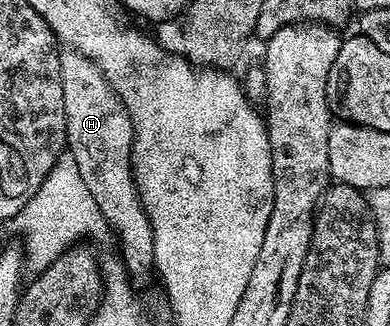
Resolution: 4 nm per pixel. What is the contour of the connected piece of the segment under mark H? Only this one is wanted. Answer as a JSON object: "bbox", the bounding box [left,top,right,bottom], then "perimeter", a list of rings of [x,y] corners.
{"bbox":[59,48,155,279],"perimeter":[[[70,48],[62,49],[60,55],[59,80],[63,84],[68,153],[73,155],[75,164],[79,164],[79,176],[83,176],[91,196],[95,196],[95,204],[99,204],[115,234],[117,230],[117,238],[121,241],[120,253],[128,273],[134,279],[145,278],[155,270],[155,240],[151,220],[147,220],[147,212],[133,179],[133,125],[129,114],[121,103],[121,97],[113,91],[101,69],[90,58]]]}

